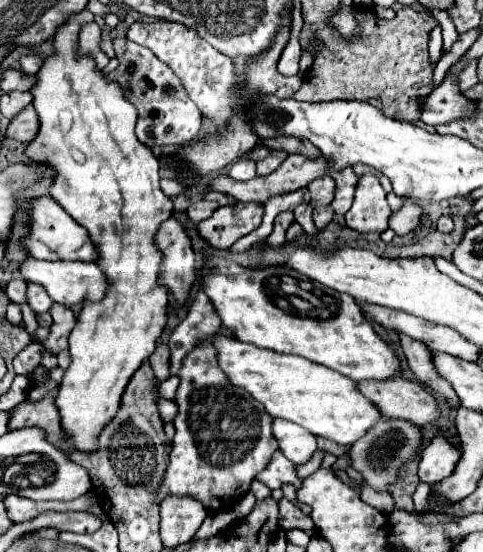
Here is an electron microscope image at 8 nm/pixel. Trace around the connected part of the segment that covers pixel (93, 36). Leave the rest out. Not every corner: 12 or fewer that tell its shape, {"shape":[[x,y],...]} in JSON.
{"shape":[[85,23],[79,35],[79,51],[93,53],[103,69],[109,57],[101,49],[101,29]]}

